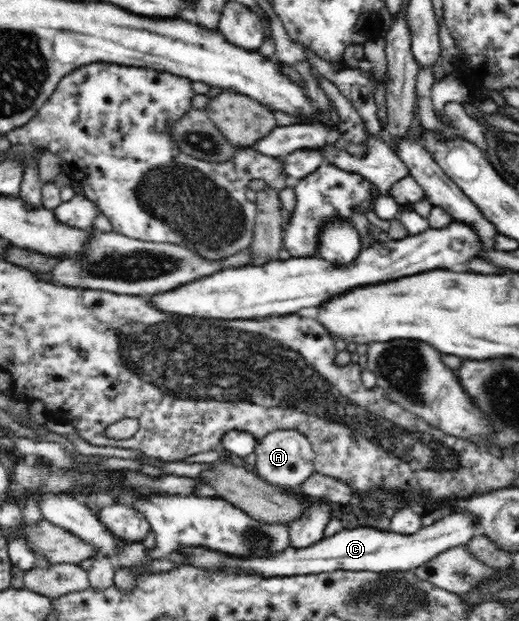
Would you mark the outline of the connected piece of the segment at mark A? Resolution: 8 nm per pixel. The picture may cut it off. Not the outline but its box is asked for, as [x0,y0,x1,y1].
[255,430,316,494]

